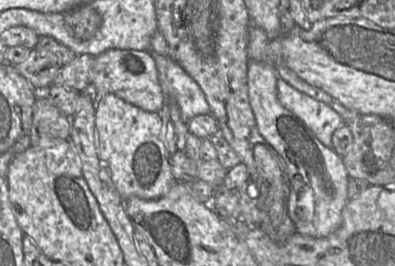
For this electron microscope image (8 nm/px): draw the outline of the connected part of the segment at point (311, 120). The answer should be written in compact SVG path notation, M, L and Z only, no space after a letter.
M282 79L278 80L277 90L281 104L302 120L326 147L333 149L333 134L344 126L342 117L330 105L298 91Z

